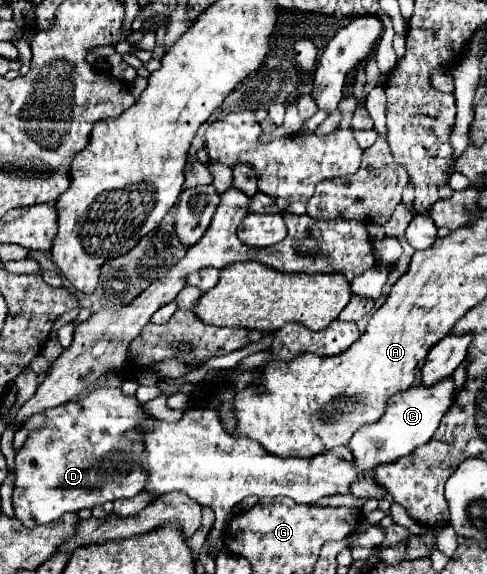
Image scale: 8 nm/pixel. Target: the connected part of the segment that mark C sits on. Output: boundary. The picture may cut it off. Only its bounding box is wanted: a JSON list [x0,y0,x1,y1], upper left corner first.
[347,378,455,476]

